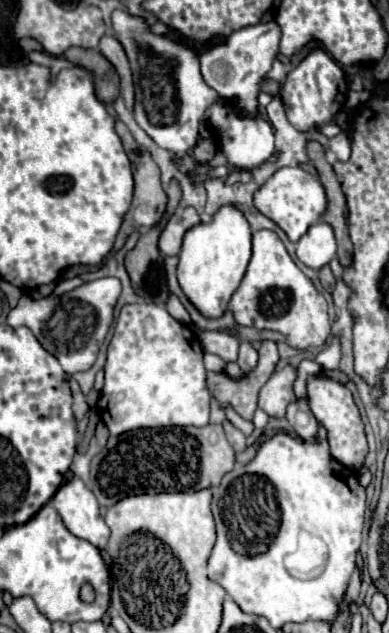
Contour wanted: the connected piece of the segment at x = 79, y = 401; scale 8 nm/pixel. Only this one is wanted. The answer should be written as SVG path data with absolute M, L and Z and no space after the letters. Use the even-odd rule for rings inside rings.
M70 378L70 386L72 386L72 396L74 396L74 416L76 420L82 420L82 416L88 412L88 404L86 404L86 396L82 394L78 382L74 378Z

